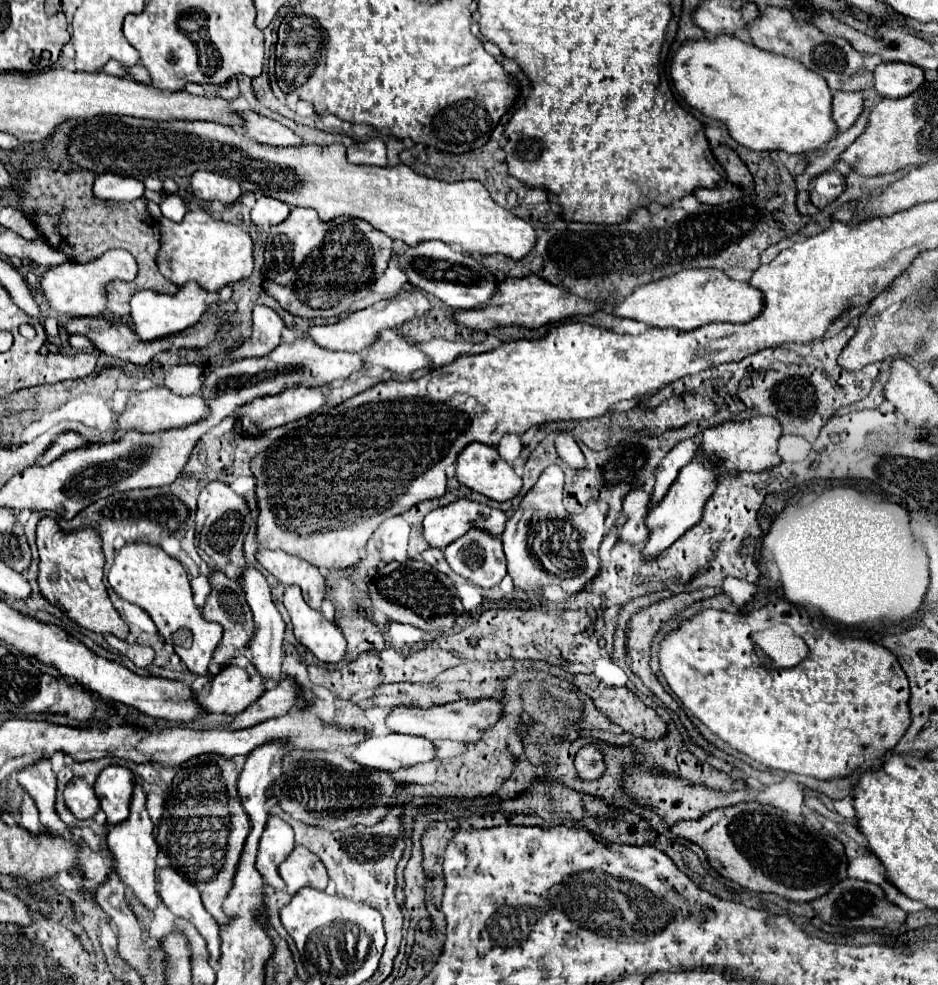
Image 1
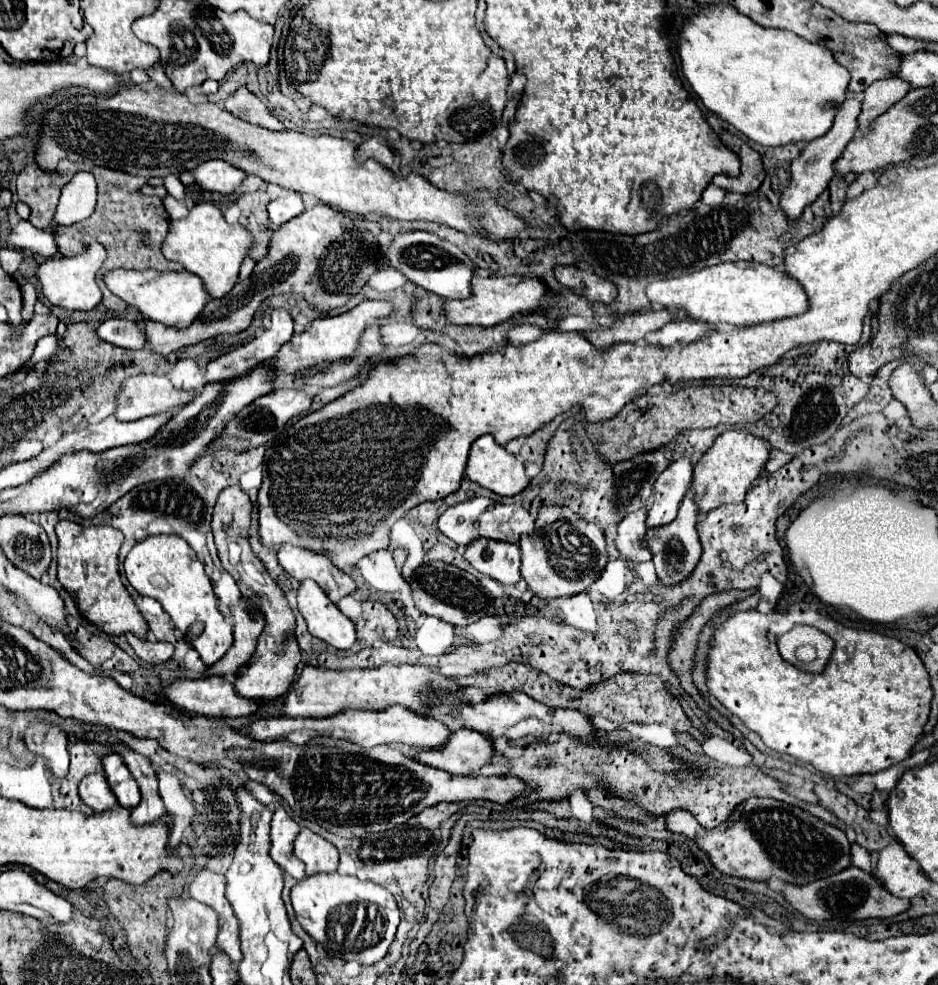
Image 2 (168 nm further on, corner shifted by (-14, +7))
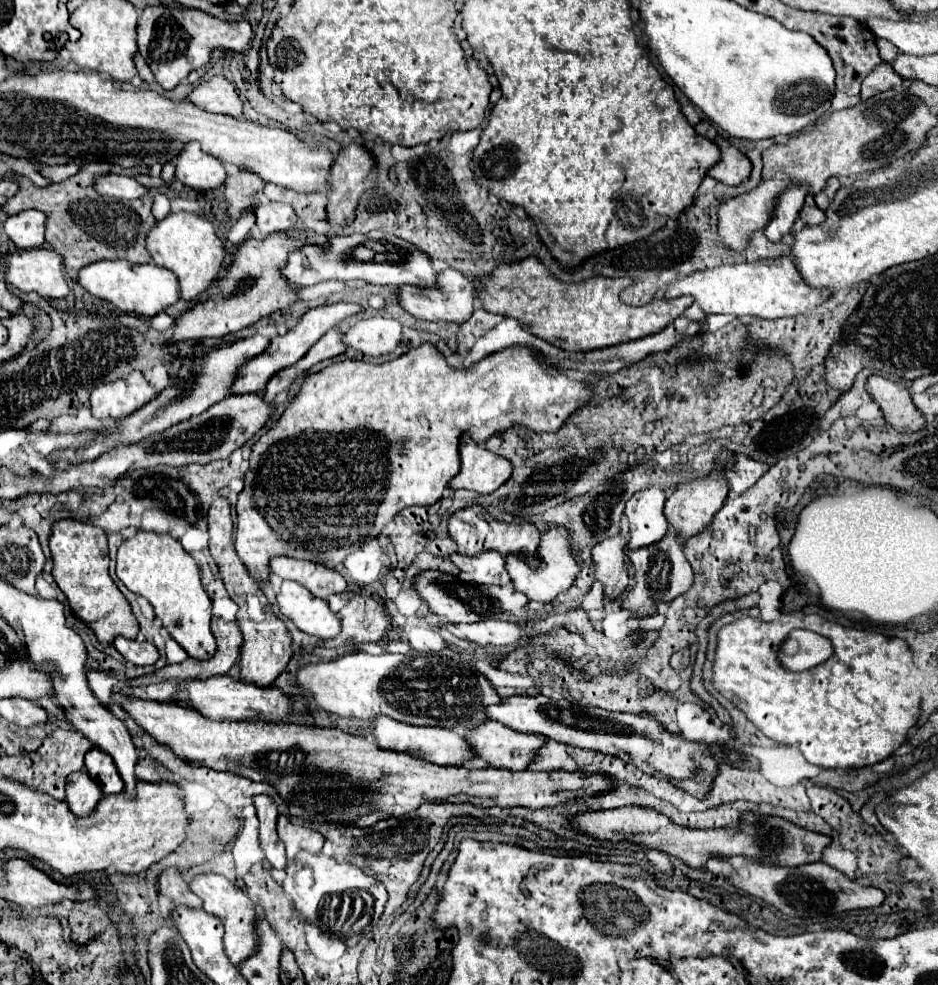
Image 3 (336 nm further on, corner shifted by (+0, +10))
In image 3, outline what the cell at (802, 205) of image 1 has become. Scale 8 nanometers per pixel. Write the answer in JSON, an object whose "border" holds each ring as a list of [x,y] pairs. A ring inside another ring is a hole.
{"border":[[[813,196],[805,198],[805,206],[799,212],[799,218],[805,222],[805,226],[815,226],[825,222],[825,212],[821,212],[813,200]]]}

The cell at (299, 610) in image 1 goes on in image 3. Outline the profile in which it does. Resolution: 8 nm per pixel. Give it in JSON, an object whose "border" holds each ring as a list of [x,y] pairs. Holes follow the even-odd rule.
{"border":[[[285,580],[281,594],[277,596],[281,614],[287,616],[299,630],[317,638],[335,638],[341,630],[337,616],[329,610],[329,604],[313,596],[305,586]]]}

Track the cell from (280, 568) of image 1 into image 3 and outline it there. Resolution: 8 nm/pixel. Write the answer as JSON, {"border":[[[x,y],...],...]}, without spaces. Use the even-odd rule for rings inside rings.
{"border":[[[275,556],[269,562],[271,572],[281,576],[283,580],[295,580],[299,584],[303,584],[305,588],[311,590],[311,594],[315,594],[317,598],[327,600],[327,596],[331,594],[339,594],[345,590],[345,578],[331,570],[325,568],[321,564],[313,564],[307,560],[295,560],[295,558],[287,558],[287,556]]]}

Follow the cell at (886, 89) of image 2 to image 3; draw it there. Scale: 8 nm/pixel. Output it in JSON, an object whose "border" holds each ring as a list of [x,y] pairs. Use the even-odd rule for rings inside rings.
{"border":[[[879,64],[865,80],[861,86],[861,100],[867,100],[879,92],[885,92],[893,88],[895,84],[901,84],[901,76],[891,68],[891,64]]]}

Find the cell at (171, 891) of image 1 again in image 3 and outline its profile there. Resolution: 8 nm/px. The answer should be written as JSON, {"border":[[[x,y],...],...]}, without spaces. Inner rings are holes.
{"border":[[[199,874],[191,880],[191,890],[203,900],[203,908],[209,914],[215,914],[217,918],[223,920],[225,924],[225,954],[229,956],[229,960],[239,966],[245,958],[251,958],[257,950],[257,912],[255,912],[255,904],[249,900],[249,896],[237,888],[231,880],[227,880],[225,876],[219,874]]]}

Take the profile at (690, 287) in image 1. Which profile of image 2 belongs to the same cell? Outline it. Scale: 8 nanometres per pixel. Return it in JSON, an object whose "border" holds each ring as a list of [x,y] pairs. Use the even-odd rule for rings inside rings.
{"border":[[[749,261],[719,263],[681,277],[655,281],[647,287],[647,297],[651,303],[659,303],[665,309],[679,309],[689,319],[711,325],[729,323],[735,327],[749,327],[807,311],[807,295],[797,281],[775,267]]]}

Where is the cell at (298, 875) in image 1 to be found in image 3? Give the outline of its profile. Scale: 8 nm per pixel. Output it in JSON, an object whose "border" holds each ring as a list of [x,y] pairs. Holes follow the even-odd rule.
{"border":[[[279,816],[277,834],[279,834],[281,842],[285,844],[287,860],[291,860],[301,850],[319,852],[323,848],[323,842],[325,842],[325,838],[317,830],[311,830],[311,828],[305,828],[305,826],[297,826],[297,824],[289,822],[287,816]]]}

